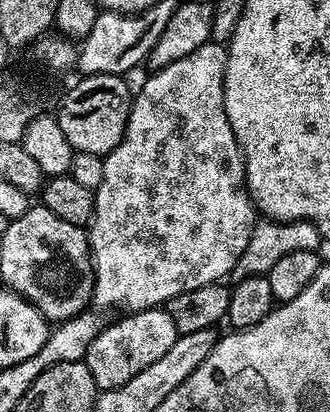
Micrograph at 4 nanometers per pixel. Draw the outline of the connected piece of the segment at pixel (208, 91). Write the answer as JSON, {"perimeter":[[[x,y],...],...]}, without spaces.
{"perimeter":[[[210,42],[199,46],[187,54],[187,58],[179,58],[179,62],[171,62],[171,66],[163,66],[163,70],[146,75],[141,89],[136,89],[133,104],[129,107],[129,117],[123,138],[115,150],[105,155],[103,166],[103,182],[93,194],[93,218],[87,228],[89,238],[89,255],[93,257],[93,299],[94,305],[101,308],[125,308],[126,313],[141,312],[144,308],[163,306],[175,294],[187,294],[187,290],[199,290],[199,286],[216,284],[230,275],[240,255],[247,249],[253,228],[259,221],[259,213],[245,184],[245,159],[237,144],[235,134],[231,130],[231,122],[227,118],[227,110],[223,102],[223,78],[227,70],[228,47],[221,42]]]}

